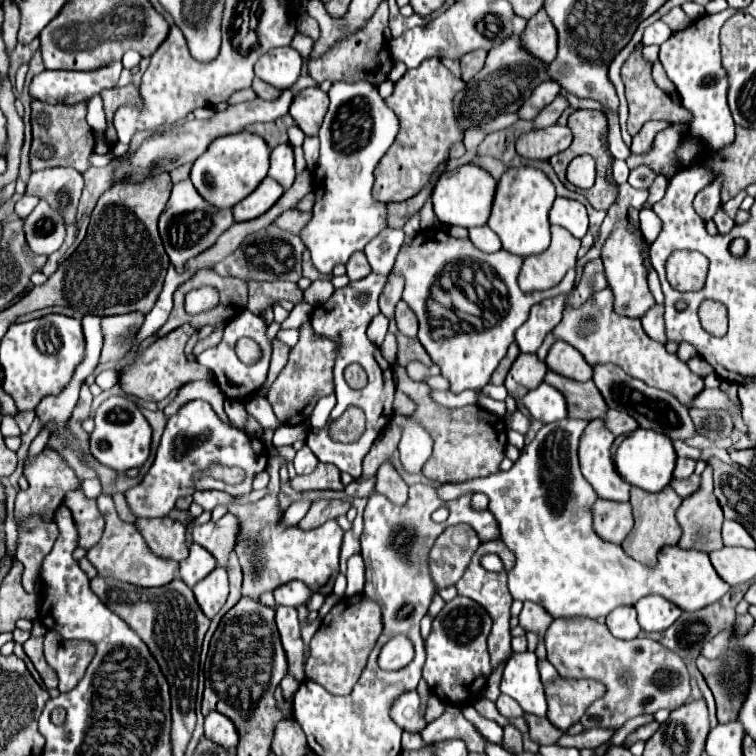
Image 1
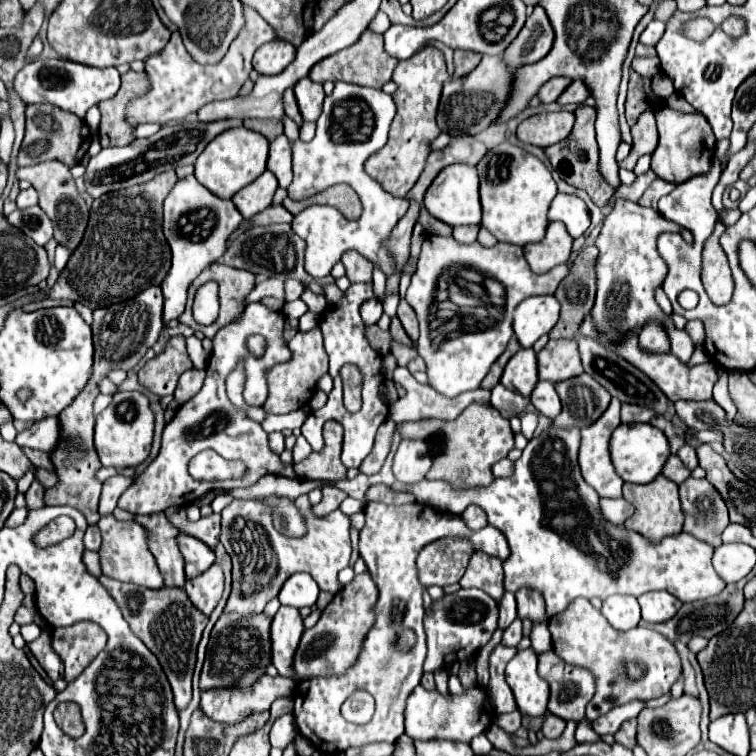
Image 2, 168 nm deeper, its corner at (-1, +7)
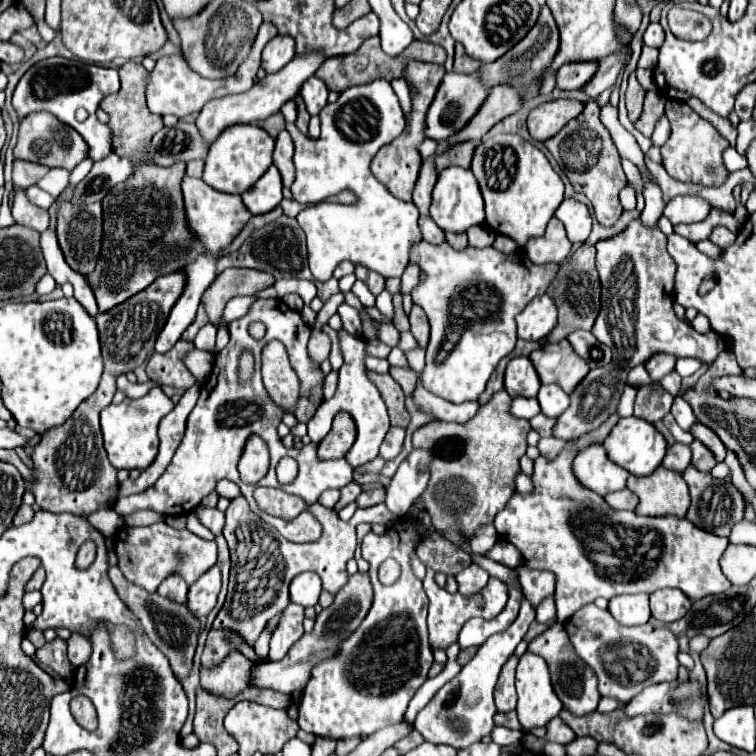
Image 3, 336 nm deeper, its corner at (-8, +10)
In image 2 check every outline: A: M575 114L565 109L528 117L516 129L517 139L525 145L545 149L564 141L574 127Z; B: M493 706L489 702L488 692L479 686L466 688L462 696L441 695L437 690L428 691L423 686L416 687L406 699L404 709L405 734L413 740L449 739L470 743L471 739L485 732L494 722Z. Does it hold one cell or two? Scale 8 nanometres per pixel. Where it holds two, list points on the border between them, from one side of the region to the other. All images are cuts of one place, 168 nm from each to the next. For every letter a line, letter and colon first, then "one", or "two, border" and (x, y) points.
A: one
B: one

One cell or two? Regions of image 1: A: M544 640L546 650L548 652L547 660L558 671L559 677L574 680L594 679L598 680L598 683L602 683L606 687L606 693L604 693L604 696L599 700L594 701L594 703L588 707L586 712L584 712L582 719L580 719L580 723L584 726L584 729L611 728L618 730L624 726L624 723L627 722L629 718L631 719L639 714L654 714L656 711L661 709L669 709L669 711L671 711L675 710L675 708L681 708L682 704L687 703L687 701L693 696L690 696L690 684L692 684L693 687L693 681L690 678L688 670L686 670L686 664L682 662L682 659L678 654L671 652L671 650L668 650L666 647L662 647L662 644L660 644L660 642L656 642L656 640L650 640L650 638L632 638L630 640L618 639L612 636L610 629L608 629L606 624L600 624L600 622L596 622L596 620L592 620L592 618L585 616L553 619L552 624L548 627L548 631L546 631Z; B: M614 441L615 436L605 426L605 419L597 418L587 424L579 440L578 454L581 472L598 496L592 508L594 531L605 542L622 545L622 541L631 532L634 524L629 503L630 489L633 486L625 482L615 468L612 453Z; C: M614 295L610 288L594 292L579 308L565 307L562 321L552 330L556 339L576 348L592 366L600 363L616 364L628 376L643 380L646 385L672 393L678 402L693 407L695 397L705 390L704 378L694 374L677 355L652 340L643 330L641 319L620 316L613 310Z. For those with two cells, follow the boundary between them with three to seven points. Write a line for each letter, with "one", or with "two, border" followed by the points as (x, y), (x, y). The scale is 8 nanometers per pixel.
A: one
B: two, border (598, 497), (613, 501), (628, 502)
C: one

